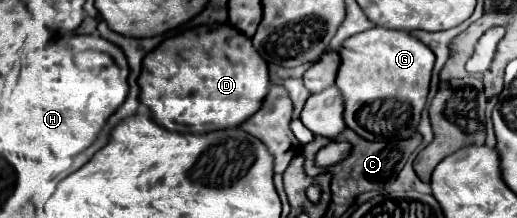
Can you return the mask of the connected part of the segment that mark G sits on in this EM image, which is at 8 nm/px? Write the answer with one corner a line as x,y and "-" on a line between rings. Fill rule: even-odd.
372,28
344,40
336,88
344,96
344,122
366,140
404,140
416,132
426,104
434,52
412,34

